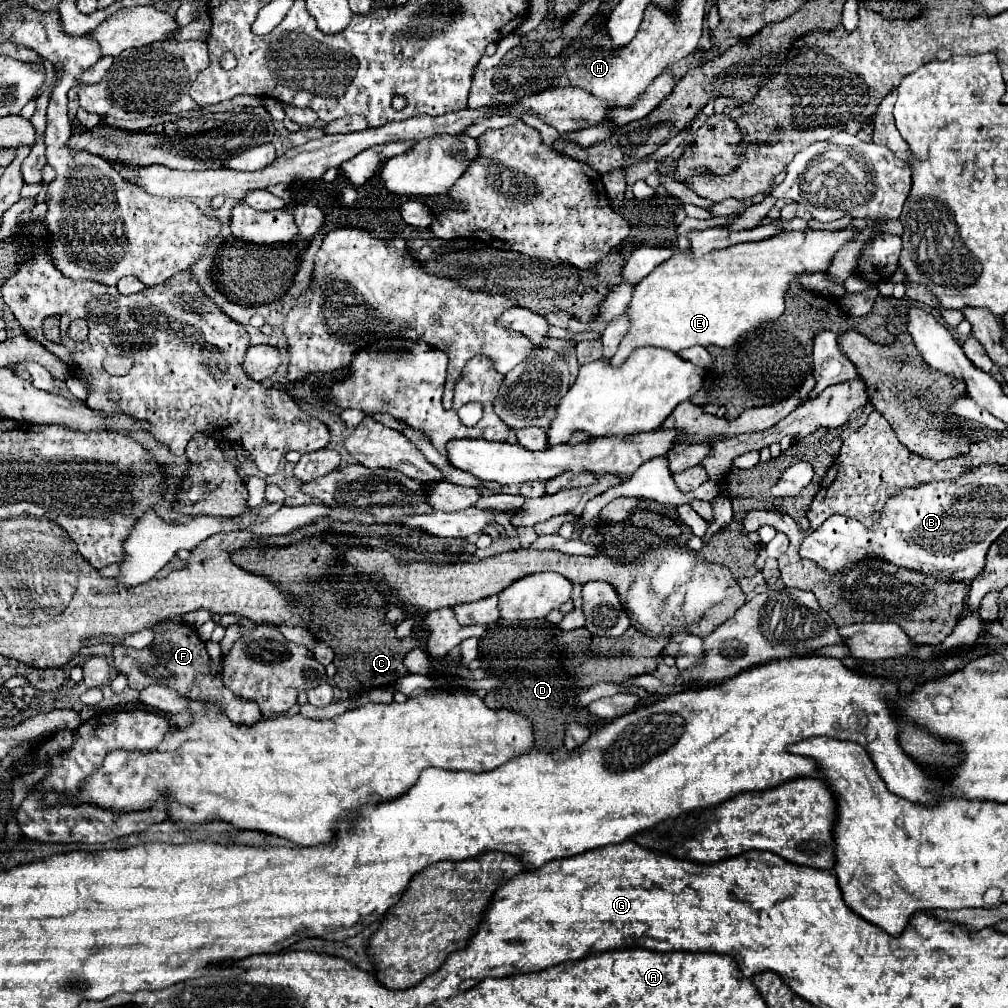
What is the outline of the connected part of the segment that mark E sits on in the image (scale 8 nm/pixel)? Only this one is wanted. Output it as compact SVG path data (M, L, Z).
M836 229L836 231L782 231L774 237L754 241L754 243L738 243L728 249L716 249L708 255L694 257L690 249L690 241L678 237L678 251L664 263L660 263L650 275L646 275L632 295L632 301L626 309L630 319L628 333L618 345L616 355L612 357L612 365L618 367L626 357L638 347L664 347L670 351L682 351L692 345L718 345L732 347L740 337L754 331L764 323L776 321L784 313L784 299L790 289L790 283L796 281L802 273L822 273L828 271L834 255L850 241L858 237L858 229Z

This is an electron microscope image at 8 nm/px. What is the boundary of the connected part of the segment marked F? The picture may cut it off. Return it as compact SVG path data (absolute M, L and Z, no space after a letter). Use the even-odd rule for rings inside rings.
M172 625L166 635L156 637L148 647L114 647L114 667L118 673L128 677L130 689L144 689L148 685L164 685L174 689L186 699L202 701L206 705L222 707L222 715L230 717L234 723L252 725L262 717L259 707L250 701L236 699L236 695L222 685L222 673L212 673L210 655L206 653L204 643L198 639L198 633L190 625Z

